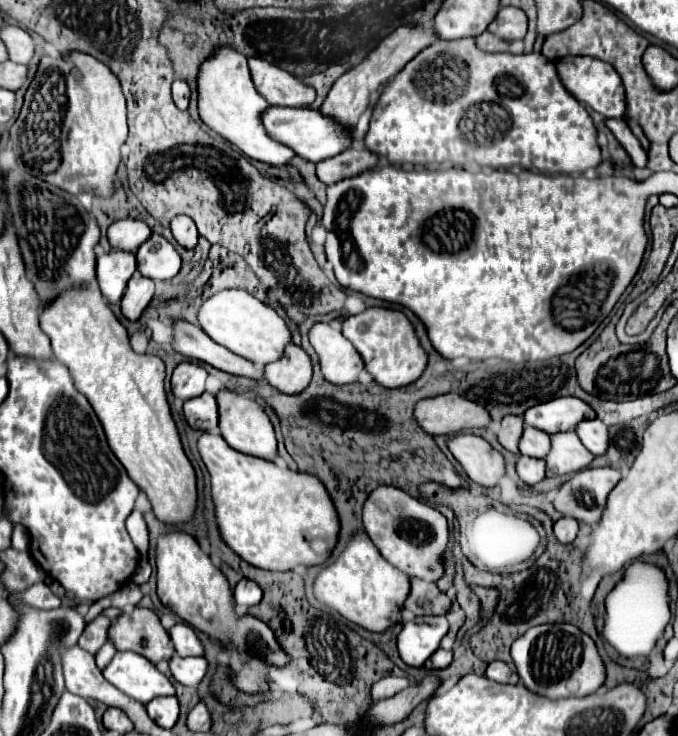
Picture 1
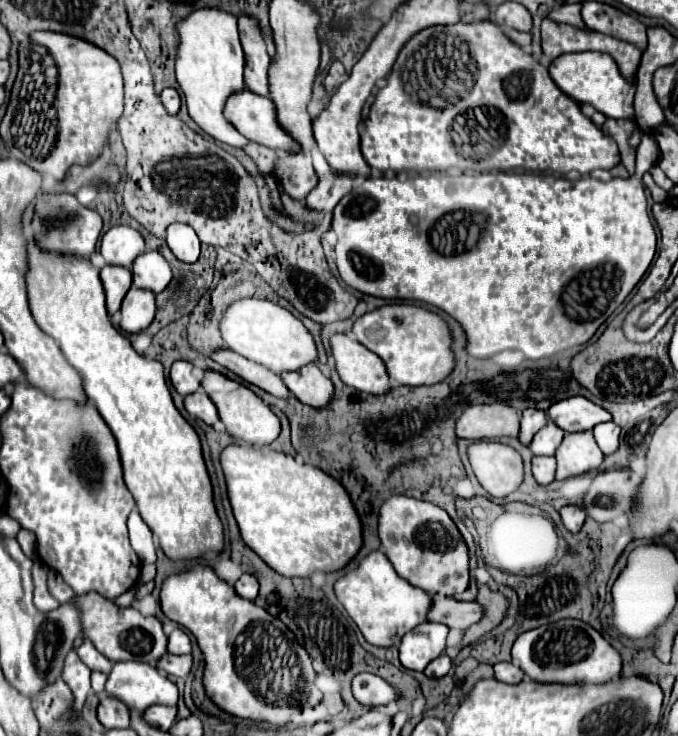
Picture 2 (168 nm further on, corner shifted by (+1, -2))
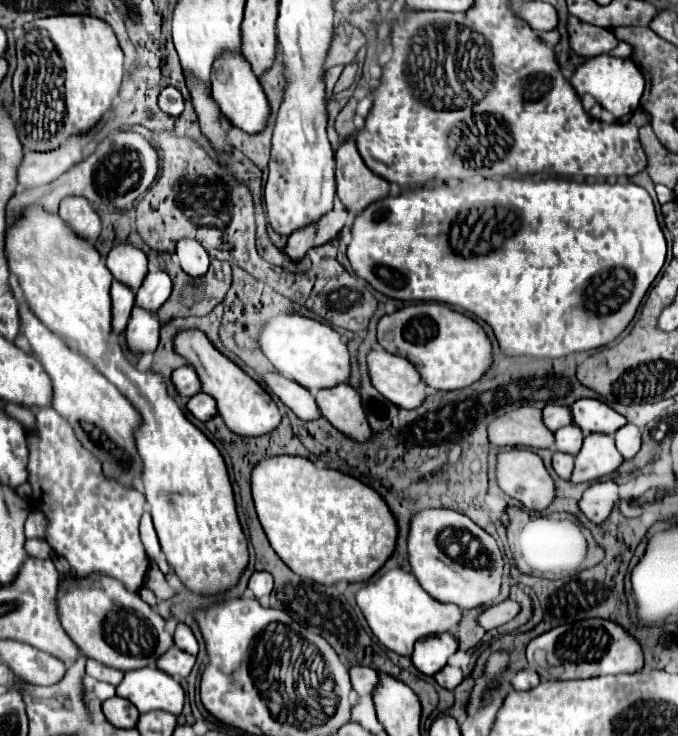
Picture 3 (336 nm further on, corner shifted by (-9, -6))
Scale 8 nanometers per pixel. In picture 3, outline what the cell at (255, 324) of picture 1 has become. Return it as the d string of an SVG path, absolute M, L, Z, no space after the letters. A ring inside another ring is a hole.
M280 315L266 323L260 333L260 349L286 379L292 379L310 391L346 383L352 373L348 345L342 335L330 325L302 315Z

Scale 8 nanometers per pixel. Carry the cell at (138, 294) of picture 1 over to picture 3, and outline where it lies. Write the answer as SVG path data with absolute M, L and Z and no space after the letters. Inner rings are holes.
M134 307L128 327L126 327L126 343L134 355L152 353L158 347L158 329L160 321L152 311L144 311Z

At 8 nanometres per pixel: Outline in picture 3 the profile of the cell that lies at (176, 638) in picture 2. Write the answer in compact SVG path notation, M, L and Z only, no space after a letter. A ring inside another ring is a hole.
M178 623L176 631L174 631L174 645L190 655L196 655L198 653L198 641L192 633L192 629L186 625L186 623Z

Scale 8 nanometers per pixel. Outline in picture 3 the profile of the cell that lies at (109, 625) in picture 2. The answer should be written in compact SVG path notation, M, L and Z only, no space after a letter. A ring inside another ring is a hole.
M66 575L58 585L56 603L60 611L60 625L80 647L80 653L108 667L120 671L156 667L158 657L174 643L172 635L164 629L164 619L148 603L144 603L138 593L128 591L110 575Z

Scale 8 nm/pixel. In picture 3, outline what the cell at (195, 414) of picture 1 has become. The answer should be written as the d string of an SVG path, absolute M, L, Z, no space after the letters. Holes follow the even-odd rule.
M202 391L196 393L196 395L192 395L192 397L188 399L186 407L188 407L188 411L190 411L198 421L208 421L208 419L212 419L212 417L216 415L216 401L214 401L210 395L202 393Z

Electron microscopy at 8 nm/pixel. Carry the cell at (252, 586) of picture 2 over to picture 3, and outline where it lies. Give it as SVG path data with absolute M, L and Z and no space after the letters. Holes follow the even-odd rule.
M256 571L252 577L250 577L250 583L248 583L248 589L254 593L254 597L264 597L264 595L270 595L272 591L272 575L266 573L266 571Z

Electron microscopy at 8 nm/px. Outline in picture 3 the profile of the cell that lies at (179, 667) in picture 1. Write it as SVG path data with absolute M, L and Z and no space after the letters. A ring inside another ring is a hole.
M170 647L170 651L158 659L158 669L166 671L176 683L179 683L181 678L188 677L188 673L194 667L194 661L196 657L180 651L178 647Z

